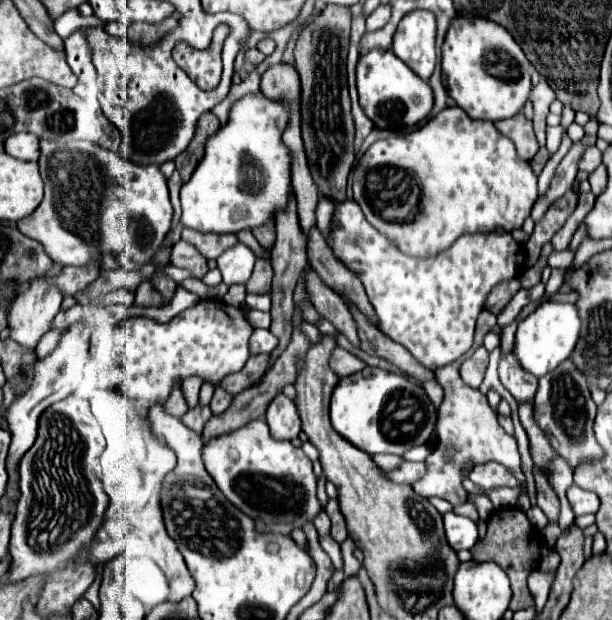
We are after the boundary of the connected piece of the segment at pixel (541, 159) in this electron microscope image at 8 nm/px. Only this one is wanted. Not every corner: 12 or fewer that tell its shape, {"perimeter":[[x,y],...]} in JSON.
{"perimeter":[[547,148],[535,154],[529,162],[531,170],[539,176],[549,160]]}

